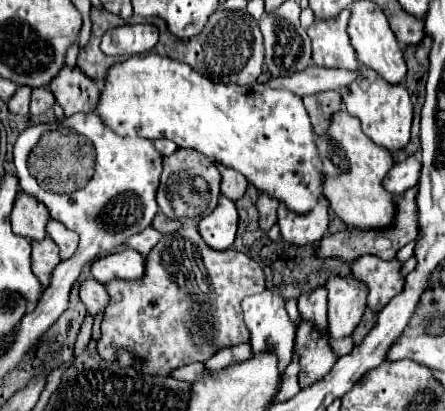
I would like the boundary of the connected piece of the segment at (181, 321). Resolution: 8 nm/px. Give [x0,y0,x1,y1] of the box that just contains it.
[98,224,266,376]

